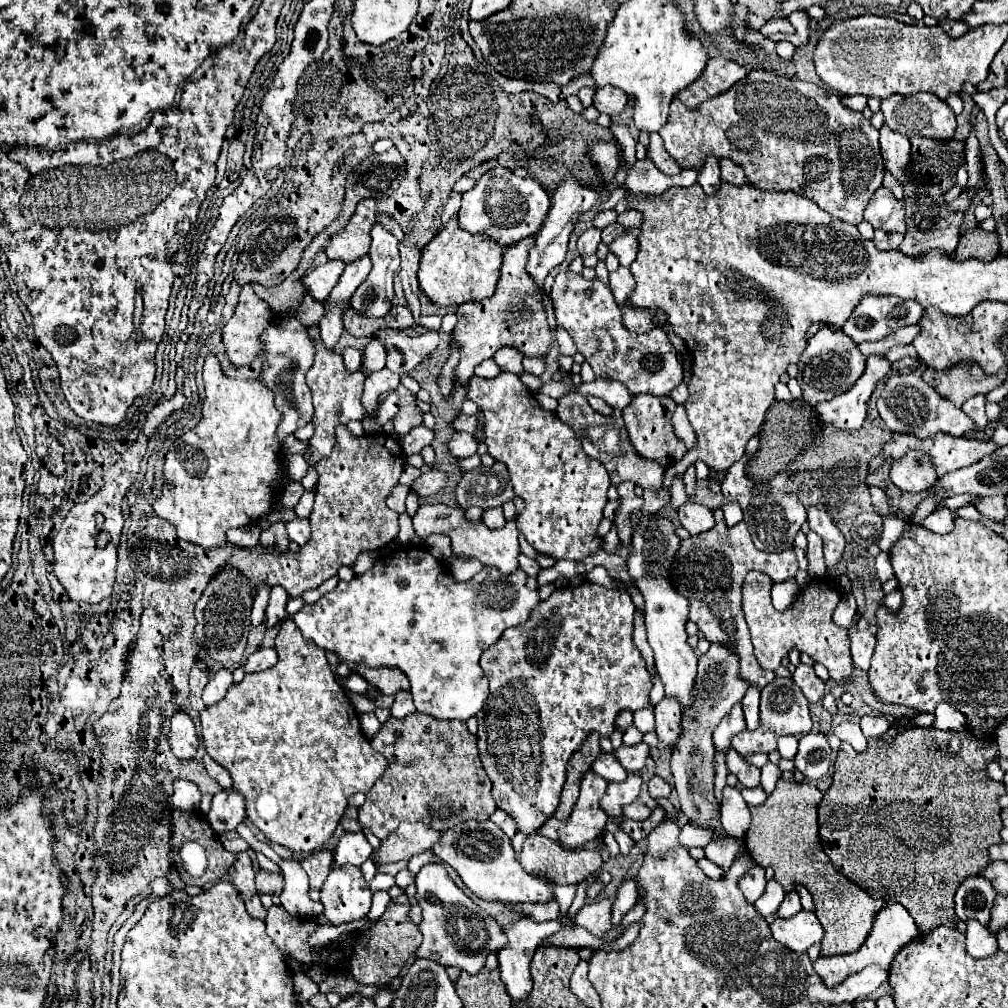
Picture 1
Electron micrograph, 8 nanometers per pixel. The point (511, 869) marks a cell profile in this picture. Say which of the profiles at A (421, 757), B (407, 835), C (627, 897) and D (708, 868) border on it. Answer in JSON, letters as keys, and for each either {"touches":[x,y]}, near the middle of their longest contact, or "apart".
{"A":{"touches":[466,821]},"B":{"touches":[436,841]},"C":"apart","D":"apart"}

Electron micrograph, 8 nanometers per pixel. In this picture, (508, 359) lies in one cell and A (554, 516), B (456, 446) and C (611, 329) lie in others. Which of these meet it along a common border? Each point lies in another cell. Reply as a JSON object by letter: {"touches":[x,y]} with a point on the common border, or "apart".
{"A":{"touches":[510,372]},"B":"apart","C":"apart"}

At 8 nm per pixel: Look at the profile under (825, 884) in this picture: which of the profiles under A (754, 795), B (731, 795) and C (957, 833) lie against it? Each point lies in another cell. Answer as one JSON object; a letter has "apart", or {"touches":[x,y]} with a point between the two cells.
{"A":{"touches":[759,804]},"B":{"touches":[749,822]},"C":{"touches":[830,859]}}

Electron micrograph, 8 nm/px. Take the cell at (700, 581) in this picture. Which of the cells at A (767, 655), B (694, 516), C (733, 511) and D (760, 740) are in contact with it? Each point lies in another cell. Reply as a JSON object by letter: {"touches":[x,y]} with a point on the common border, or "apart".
{"A":{"touches":[746,621]},"B":{"touches":[709,528]},"C":{"touches":[725,522]},"D":{"touches":[768,683]}}

